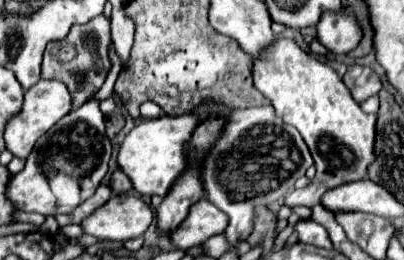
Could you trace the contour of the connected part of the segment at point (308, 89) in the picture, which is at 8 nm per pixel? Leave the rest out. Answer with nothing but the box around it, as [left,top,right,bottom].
[253,38,377,208]

